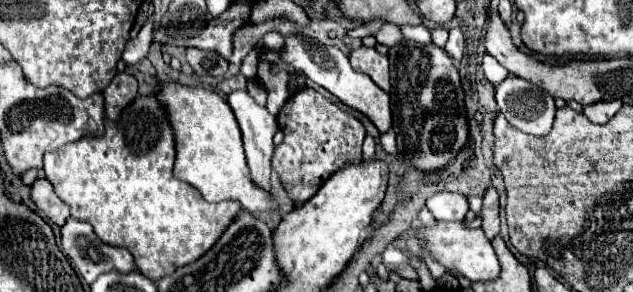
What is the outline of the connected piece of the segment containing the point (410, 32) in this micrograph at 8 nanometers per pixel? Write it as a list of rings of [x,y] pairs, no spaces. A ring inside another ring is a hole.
[[[403,25],[401,31],[403,31],[403,37],[409,41],[415,41],[421,45],[433,45],[431,31],[425,25]]]

